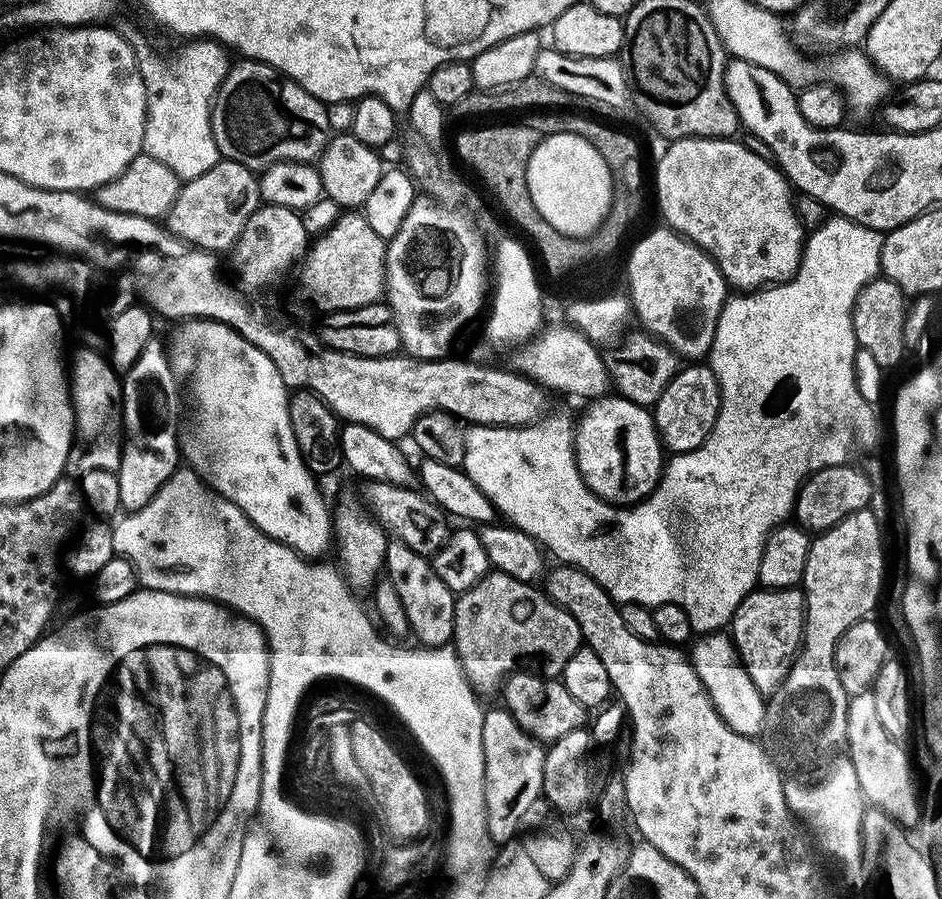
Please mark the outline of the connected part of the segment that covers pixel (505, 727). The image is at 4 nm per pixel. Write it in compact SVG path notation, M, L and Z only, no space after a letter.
M503 706L489 707L482 722L482 754L484 773L487 778L488 802L493 813L496 812L508 824L516 824L536 803L541 803L544 795L542 774L544 773L545 745L541 744L514 718Z

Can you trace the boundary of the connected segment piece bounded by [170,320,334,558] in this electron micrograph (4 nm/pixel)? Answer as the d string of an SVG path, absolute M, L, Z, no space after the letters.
M185 320L179 325L181 328L176 332L173 344L170 344L170 359L172 367L177 370L188 368L188 384L192 387L192 425L187 425L186 431L182 436L182 456L186 461L187 467L200 476L205 484L219 496L228 499L250 518L250 522L262 534L290 546L305 558L320 558L328 547L334 544L334 512L324 501L324 496L320 493L320 488L316 485L317 477L308 468L308 461L300 451L300 446L295 438L295 428L292 425L292 406L290 403L290 389L285 382L278 366L270 356L267 356L261 348L251 344L242 334L235 332L230 326L226 326L217 320Z

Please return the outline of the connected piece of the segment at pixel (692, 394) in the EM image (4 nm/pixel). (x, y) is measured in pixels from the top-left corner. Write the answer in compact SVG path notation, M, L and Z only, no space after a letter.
M692 362L684 367L677 371L670 386L662 390L662 398L658 398L651 409L660 443L672 454L689 452L702 446L710 430L714 430L714 422L720 413L720 387L712 367L704 362Z

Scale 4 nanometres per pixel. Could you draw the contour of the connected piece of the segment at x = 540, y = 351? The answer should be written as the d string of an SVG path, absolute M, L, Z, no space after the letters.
M569 324L545 327L511 356L511 369L531 378L542 388L553 393L562 392L591 402L607 395L612 388L605 357L600 356L599 347Z

